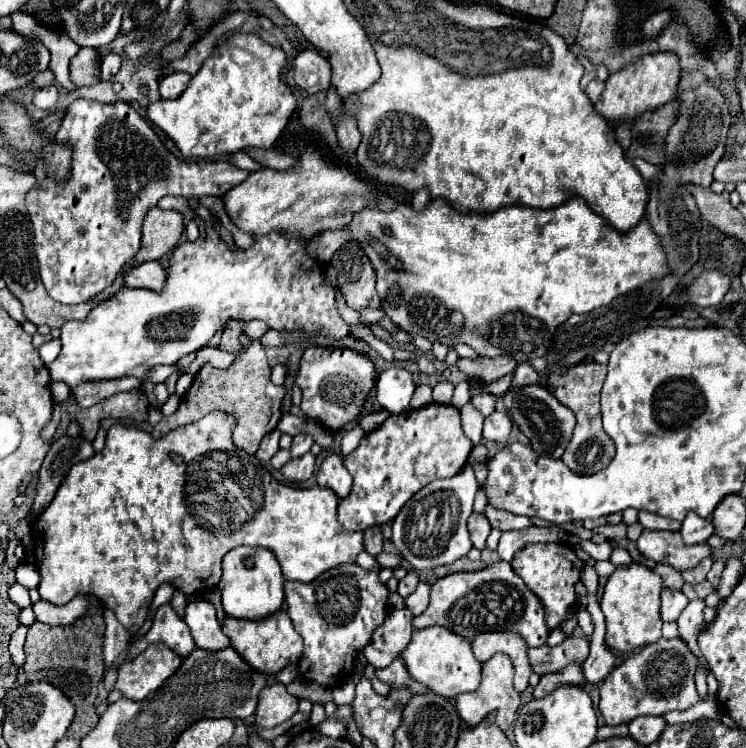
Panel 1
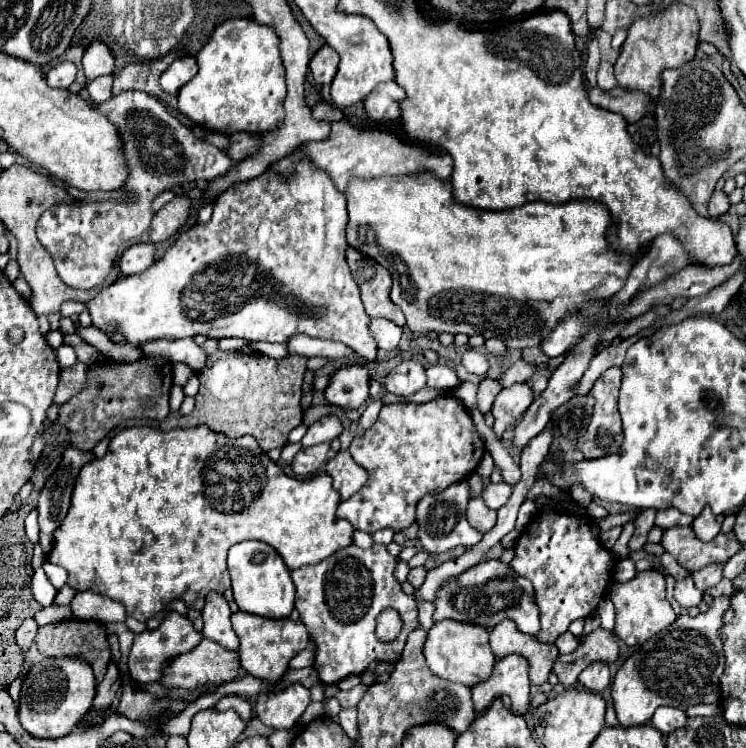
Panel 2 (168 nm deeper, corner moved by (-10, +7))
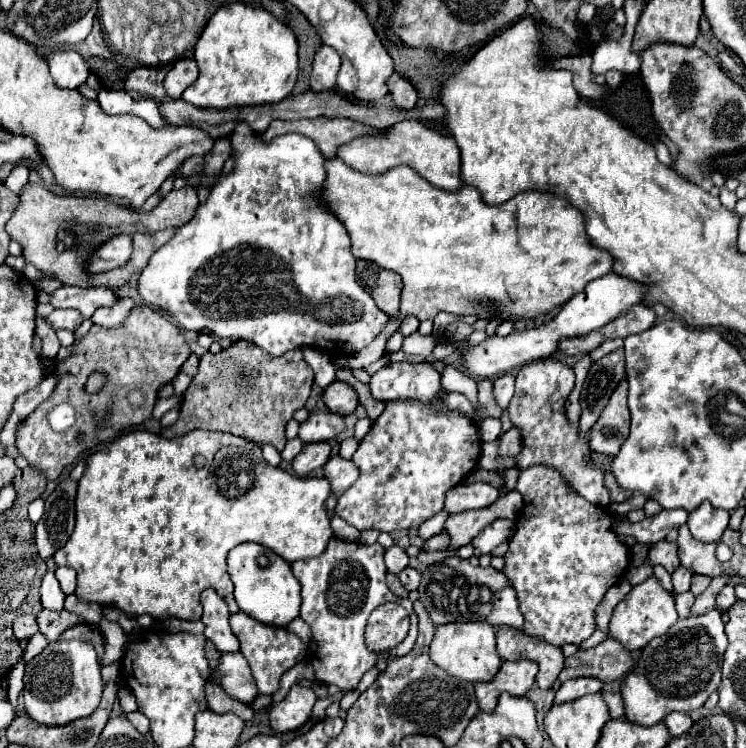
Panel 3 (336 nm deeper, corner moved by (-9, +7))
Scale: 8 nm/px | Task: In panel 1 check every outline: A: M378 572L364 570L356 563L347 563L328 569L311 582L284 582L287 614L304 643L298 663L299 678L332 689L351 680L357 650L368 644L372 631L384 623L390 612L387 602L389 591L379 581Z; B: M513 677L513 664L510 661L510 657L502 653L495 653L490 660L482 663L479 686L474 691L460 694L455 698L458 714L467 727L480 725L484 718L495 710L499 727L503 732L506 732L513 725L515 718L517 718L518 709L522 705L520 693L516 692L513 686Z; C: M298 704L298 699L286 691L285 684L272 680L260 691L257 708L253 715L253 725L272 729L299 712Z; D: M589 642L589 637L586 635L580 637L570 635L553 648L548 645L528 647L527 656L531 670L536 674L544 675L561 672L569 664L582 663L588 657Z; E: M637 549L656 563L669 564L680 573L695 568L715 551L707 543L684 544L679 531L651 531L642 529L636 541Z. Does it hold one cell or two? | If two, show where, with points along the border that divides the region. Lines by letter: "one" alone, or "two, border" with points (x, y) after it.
A: one
B: one
C: one
D: one
E: one

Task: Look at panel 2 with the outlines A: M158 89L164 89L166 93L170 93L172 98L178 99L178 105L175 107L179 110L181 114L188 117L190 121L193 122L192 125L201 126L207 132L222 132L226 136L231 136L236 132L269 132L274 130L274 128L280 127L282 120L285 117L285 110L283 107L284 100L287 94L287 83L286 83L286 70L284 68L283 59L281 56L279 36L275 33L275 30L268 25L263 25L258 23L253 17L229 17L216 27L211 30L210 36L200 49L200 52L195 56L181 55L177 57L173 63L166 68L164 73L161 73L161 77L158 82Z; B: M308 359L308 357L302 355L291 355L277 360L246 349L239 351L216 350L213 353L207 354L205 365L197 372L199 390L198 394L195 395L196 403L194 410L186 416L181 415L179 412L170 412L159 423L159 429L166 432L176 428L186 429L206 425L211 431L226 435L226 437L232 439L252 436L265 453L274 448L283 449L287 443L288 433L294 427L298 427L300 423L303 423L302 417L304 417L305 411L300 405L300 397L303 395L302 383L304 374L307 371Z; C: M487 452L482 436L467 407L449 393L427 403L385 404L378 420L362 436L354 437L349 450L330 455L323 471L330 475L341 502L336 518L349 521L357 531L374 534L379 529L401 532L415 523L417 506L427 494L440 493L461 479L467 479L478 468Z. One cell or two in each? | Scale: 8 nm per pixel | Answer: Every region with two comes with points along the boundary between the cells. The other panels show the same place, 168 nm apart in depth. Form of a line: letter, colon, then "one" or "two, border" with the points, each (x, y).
A: two, border (195, 56), (196, 72), (179, 89), (175, 97)
B: one
C: two, border (349, 450), (349, 454), (367, 472), (367, 478), (357, 491), (341, 501)

